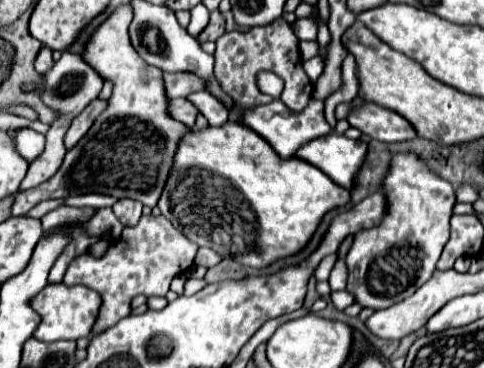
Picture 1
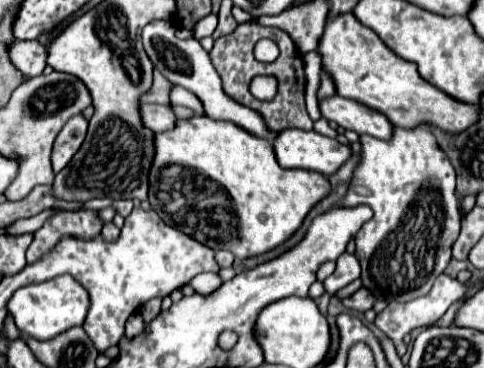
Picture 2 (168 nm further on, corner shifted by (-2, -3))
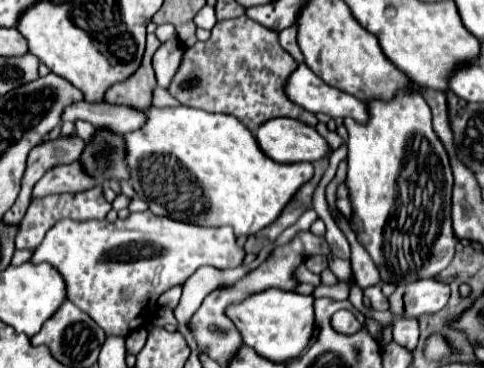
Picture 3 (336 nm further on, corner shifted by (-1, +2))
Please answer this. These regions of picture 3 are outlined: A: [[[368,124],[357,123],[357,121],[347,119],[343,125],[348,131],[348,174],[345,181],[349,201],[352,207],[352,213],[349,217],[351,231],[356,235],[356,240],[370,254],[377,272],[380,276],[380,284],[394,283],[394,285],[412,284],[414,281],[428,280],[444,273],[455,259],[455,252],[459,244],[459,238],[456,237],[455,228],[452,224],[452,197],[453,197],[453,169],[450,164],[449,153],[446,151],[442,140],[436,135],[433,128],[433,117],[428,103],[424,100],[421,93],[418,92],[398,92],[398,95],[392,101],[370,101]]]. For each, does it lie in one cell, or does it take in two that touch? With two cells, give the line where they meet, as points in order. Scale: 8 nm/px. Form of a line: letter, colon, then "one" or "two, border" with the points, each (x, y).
A: one

